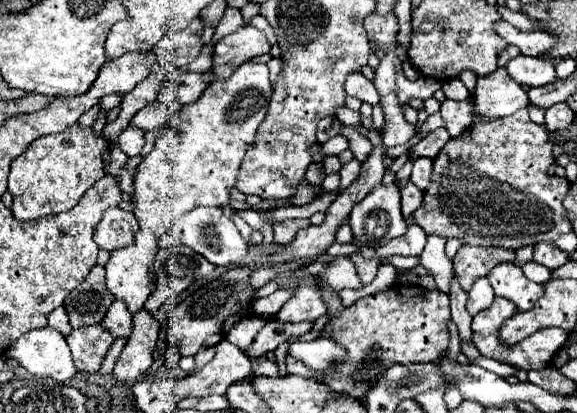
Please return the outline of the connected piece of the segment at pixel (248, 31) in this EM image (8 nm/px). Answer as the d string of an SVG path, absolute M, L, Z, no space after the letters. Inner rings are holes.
M242 26L238 28L236 32L224 36L216 46L214 46L214 52L212 52L212 68L202 72L202 78L204 82L214 82L214 68L216 66L240 66L256 56L262 56L262 54L268 54L270 52L270 44L264 36L262 30L254 28L254 26Z

